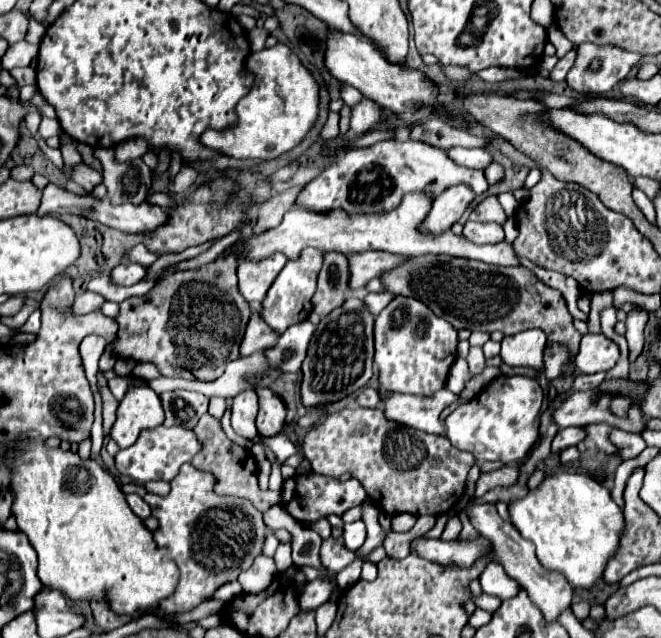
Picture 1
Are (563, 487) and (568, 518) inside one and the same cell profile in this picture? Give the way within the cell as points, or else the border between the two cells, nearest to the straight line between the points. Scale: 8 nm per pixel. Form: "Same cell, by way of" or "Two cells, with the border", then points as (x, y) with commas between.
Same cell, by way of (561, 496)

